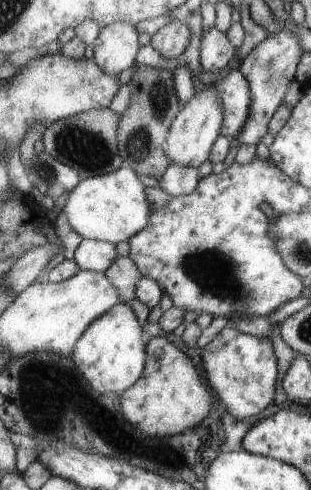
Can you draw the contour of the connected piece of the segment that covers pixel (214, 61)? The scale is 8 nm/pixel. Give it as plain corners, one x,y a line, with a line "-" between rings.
210,27
202,32
199,58
201,66
207,72
223,70
231,62
235,50
226,33
217,28

